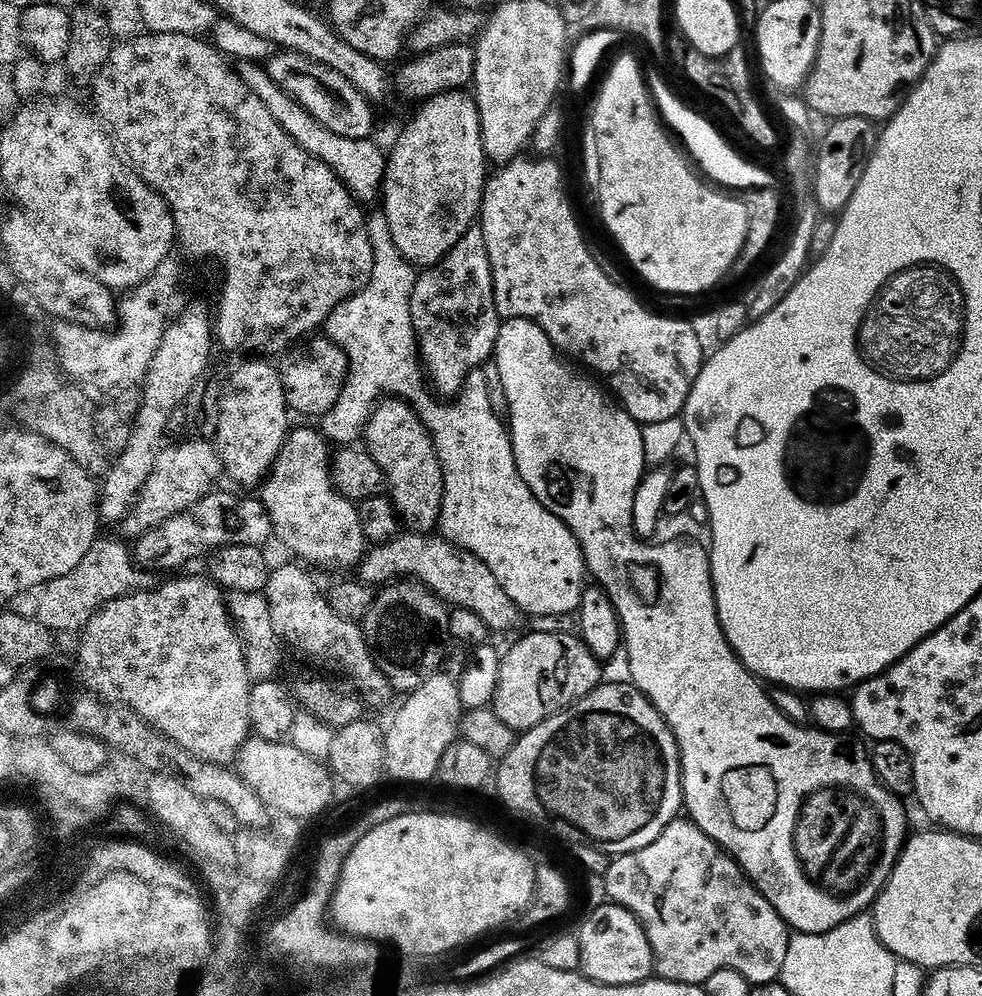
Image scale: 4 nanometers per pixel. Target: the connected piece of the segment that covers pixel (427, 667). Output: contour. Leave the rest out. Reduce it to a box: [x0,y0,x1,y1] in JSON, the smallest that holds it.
[362,578,449,694]

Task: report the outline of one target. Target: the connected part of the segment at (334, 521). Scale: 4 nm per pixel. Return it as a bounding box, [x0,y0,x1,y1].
[258,427,366,568]

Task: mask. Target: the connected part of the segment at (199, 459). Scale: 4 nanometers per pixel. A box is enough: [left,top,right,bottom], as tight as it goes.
[118,438,222,538]

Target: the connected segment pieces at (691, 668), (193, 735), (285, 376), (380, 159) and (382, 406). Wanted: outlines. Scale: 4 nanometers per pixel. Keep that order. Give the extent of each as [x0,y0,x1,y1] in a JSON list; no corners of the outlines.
[[494,316,909,932],[76,574,252,766],[278,334,348,418],[234,60,386,202],[362,396,444,532]]

